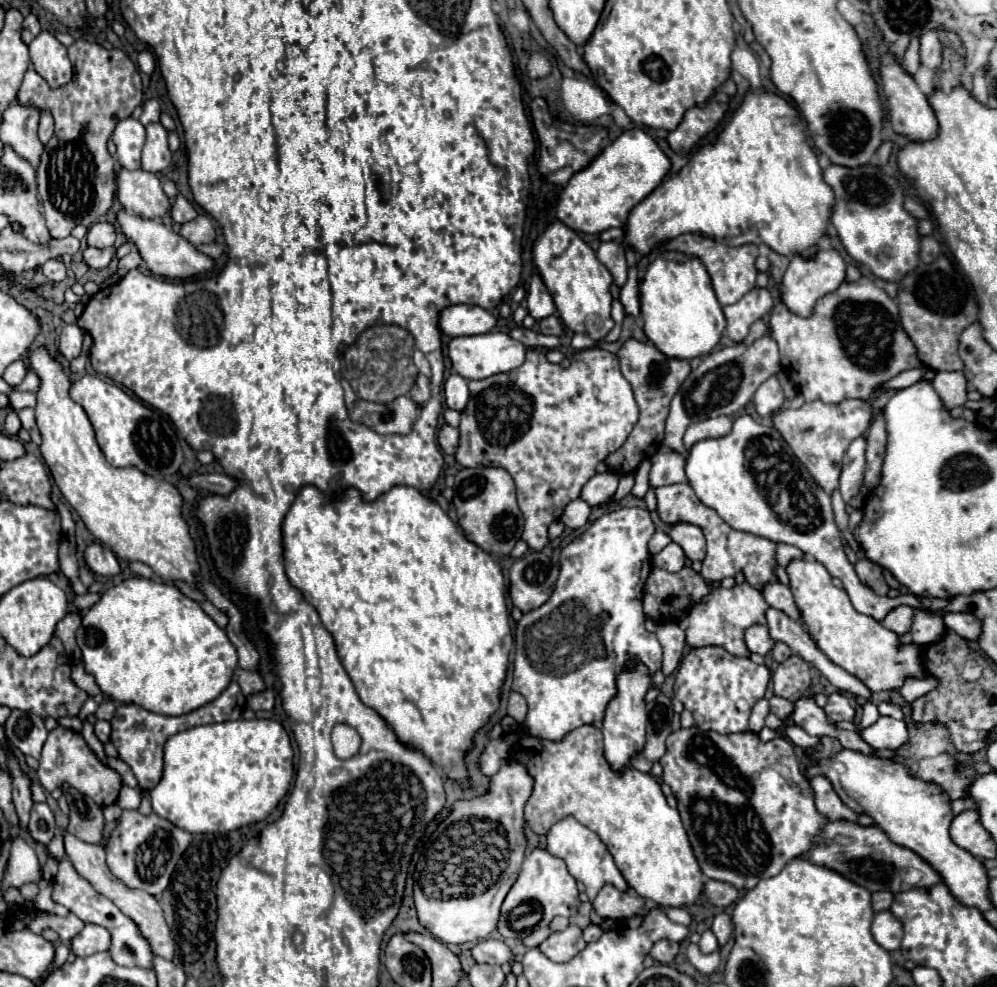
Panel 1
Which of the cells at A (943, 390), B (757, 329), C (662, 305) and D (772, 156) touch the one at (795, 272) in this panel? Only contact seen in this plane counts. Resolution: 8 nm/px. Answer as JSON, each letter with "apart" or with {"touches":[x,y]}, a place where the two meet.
{"A":"apart","B":"apart","C":"apart","D":{"touches":[806,256]}}

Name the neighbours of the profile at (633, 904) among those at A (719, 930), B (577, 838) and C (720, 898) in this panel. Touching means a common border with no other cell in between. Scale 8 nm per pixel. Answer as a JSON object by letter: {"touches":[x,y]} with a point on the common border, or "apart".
{"A":"apart","B":{"touches":[613,886]},"C":"apart"}

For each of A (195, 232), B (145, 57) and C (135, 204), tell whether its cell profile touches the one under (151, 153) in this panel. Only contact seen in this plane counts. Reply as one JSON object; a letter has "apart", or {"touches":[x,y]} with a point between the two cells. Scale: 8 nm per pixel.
{"A":"apart","B":"apart","C":{"touches":[150,171]}}

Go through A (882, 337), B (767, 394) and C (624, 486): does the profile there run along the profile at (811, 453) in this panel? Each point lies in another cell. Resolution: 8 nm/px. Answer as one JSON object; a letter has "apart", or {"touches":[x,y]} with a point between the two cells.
{"A":{"touches":[837,402]},"B":{"touches":[776,410]},"C":"apart"}

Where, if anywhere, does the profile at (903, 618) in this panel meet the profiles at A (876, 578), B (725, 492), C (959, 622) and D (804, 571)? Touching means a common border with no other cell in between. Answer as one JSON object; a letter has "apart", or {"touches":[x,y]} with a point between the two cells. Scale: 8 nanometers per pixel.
{"A":"apart","B":{"touches":[894,608]},"C":"apart","D":{"touches":[889,629]}}

